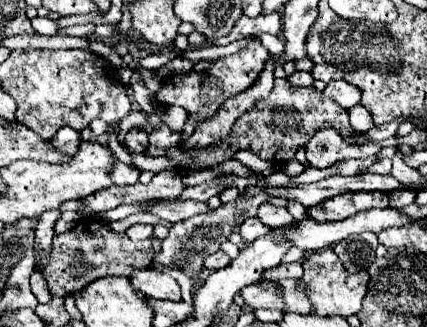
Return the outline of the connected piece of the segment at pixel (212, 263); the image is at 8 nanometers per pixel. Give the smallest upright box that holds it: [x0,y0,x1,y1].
[204,250,230,272]

